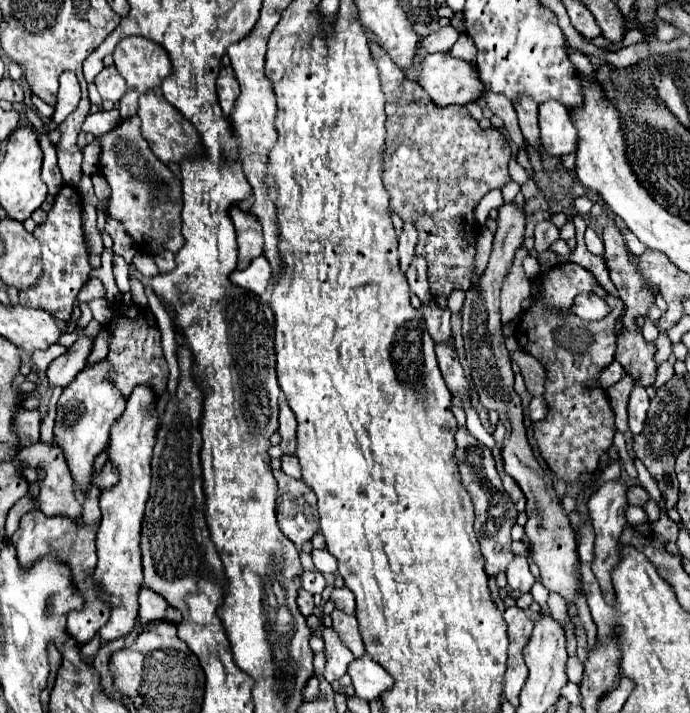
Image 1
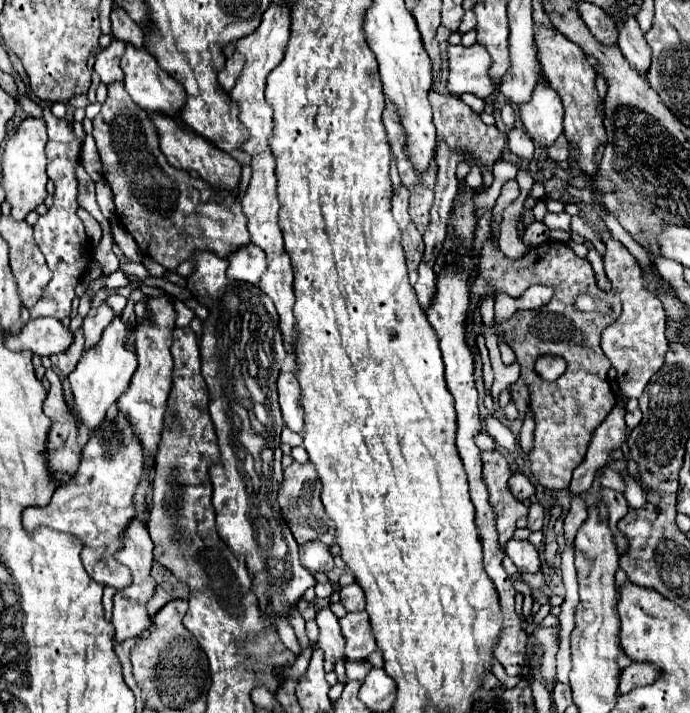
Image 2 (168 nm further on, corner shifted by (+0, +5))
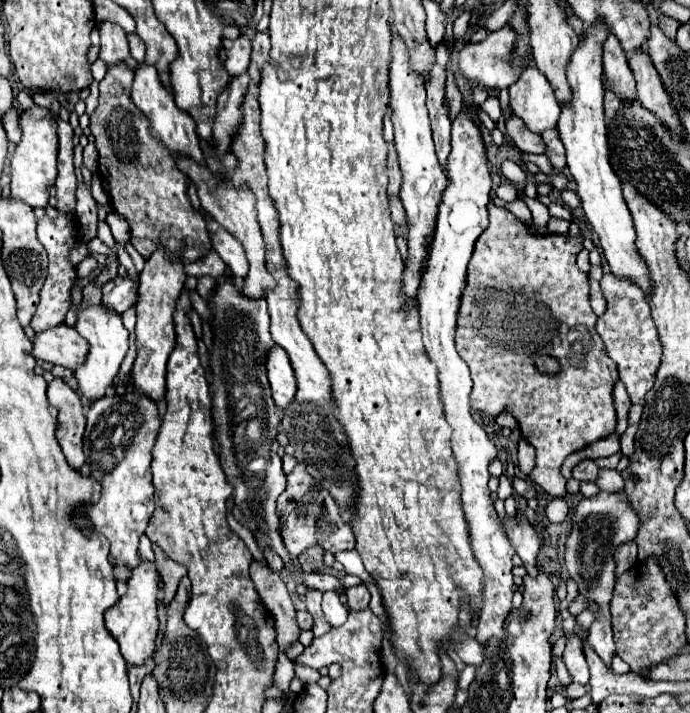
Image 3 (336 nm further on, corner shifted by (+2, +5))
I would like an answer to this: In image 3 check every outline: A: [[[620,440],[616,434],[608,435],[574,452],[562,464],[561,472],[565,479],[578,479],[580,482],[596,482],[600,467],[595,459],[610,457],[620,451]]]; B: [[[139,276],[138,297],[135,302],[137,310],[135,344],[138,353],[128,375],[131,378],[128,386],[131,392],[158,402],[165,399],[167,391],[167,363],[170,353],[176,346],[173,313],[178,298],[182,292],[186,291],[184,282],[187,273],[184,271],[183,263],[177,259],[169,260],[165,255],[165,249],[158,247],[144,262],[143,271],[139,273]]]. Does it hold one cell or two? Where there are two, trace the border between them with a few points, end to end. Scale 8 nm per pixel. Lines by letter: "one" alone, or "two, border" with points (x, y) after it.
A: two, border (593, 460), (582, 460), (571, 471), (572, 477)
B: one

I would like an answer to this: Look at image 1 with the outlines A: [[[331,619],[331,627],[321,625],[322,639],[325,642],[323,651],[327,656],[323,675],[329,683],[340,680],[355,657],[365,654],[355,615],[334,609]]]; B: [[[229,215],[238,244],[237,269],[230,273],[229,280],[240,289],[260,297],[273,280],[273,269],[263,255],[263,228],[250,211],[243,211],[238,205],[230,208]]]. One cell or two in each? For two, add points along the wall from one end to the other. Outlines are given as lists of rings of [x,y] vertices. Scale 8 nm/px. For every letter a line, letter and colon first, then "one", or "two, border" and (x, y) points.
A: two, border (331, 626), (343, 644), (355, 656)
B: two, border (262, 255), (257, 256), (246, 267), (237, 269)

